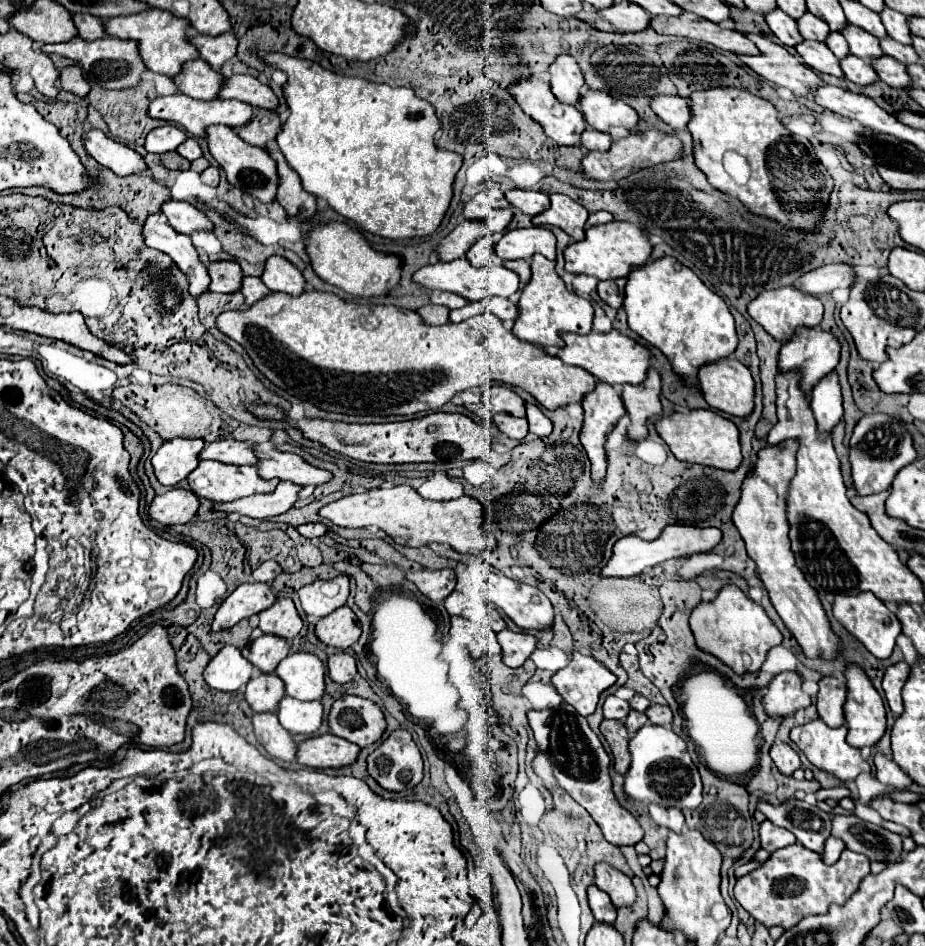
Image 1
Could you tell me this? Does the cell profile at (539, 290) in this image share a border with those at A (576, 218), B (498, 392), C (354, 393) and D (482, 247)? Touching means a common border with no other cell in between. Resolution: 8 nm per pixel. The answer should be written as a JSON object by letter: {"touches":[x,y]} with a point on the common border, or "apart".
{"A":"apart","B":"apart","C":{"touches":[521,339]},"D":"apart"}

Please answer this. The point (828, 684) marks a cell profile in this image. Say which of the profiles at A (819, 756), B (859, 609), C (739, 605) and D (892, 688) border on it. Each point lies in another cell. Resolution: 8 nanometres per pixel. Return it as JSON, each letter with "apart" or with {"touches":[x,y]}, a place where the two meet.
{"A":{"touches":[829,725]},"B":"apart","C":"apart","D":"apart"}

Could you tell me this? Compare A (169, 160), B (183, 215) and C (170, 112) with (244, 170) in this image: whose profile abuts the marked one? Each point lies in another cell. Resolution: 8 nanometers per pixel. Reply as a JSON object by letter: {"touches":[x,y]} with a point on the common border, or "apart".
{"A":"apart","B":"apart","C":{"touches":[219,124]}}

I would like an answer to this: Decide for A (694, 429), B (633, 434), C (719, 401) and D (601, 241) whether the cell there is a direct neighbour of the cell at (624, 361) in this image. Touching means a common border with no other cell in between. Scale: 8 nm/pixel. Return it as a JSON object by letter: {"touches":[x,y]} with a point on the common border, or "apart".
{"A":"apart","B":{"touches":[641,381]},"C":"apart","D":"apart"}

